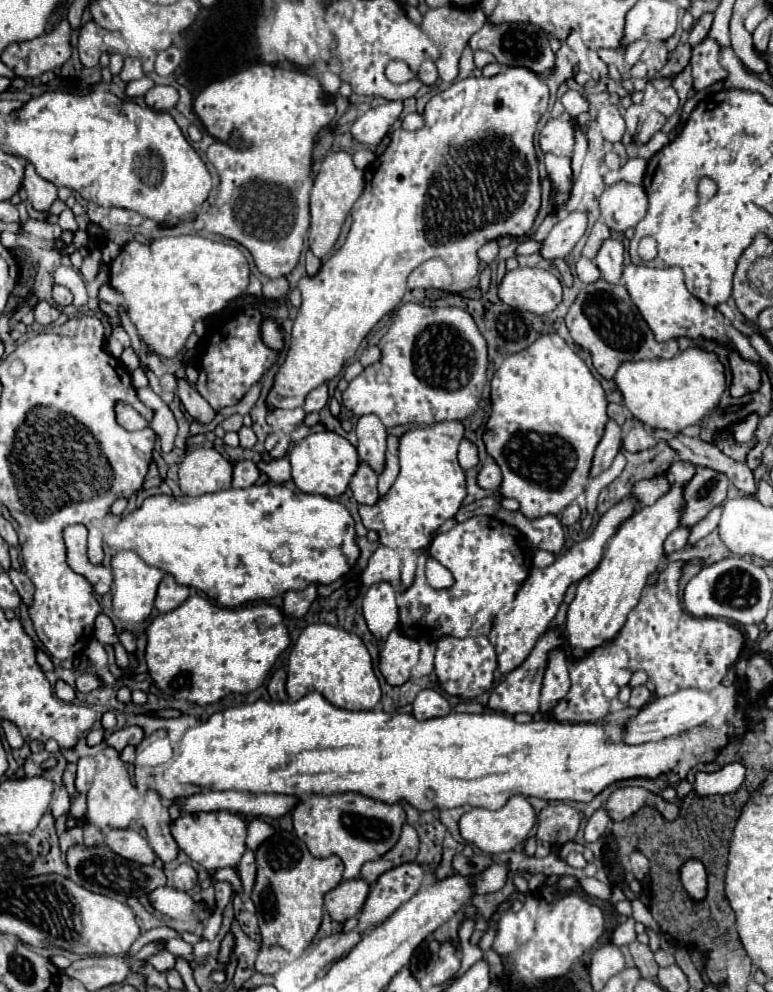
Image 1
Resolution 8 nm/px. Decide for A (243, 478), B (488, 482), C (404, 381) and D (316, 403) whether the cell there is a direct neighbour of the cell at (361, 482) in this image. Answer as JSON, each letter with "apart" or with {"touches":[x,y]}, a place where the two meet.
{"A":"apart","B":"apart","C":"apart","D":"apart"}

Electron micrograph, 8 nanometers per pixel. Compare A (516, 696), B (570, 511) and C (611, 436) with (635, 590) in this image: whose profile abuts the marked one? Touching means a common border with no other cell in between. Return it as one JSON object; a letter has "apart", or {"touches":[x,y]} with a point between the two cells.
{"A":{"touches":[566,639]},"B":"apart","C":"apart"}

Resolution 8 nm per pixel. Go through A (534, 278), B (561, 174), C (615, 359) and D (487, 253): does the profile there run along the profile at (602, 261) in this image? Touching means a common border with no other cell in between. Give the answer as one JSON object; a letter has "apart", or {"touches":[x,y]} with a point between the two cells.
{"A":"apart","B":"apart","C":{"touches":[610,282]},"D":"apart"}

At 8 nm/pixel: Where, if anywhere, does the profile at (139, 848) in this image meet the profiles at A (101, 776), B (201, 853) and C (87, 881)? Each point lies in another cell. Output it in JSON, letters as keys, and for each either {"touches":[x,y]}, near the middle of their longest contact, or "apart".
{"A":{"touches":[118,828]},"B":"apart","C":{"touches":[127,858]}}

